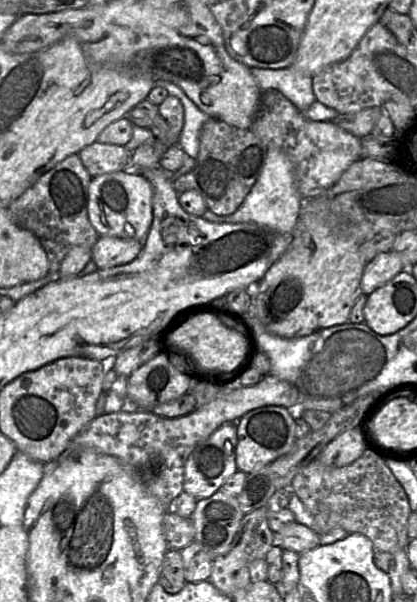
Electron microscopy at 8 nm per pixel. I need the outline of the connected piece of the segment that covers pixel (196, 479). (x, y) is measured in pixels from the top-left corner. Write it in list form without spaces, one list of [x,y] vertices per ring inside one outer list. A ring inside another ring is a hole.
[[[232,422],[223,424],[199,444],[185,463],[183,491],[196,500],[208,498],[216,493],[221,485],[238,470],[235,460],[237,442],[237,426],[236,422]]]

